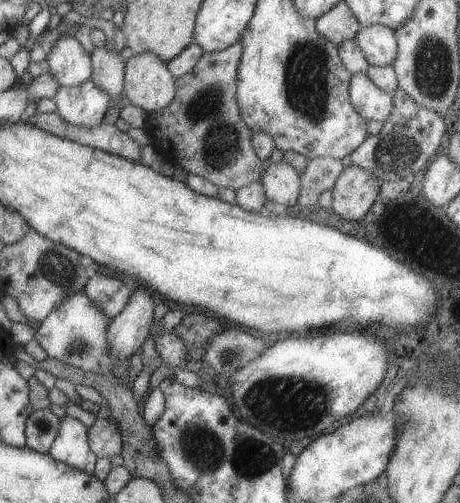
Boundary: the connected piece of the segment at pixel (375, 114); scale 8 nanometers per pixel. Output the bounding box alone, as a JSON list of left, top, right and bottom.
[349,73,395,123]

